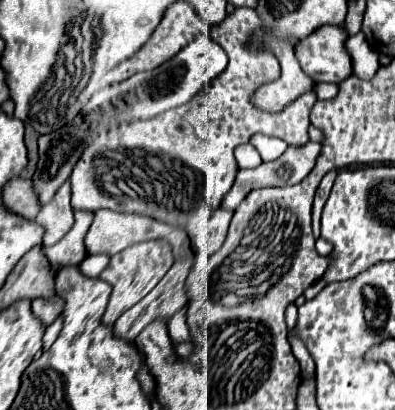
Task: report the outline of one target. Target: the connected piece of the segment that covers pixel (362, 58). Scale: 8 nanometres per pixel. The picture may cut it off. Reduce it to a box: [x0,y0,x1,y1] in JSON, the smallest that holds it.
[345,33,379,81]

